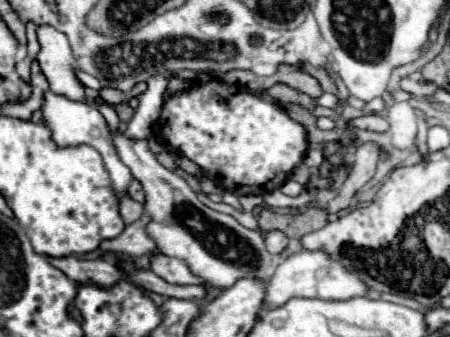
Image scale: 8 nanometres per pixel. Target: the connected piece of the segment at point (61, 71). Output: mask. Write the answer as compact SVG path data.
M43 23L37 27L37 39L41 51L35 59L47 77L51 91L73 101L89 101L85 95L85 85L77 79L77 61L69 47L67 35Z

